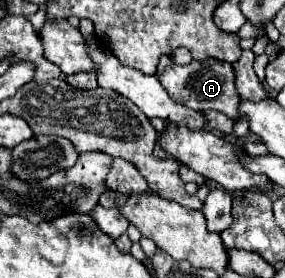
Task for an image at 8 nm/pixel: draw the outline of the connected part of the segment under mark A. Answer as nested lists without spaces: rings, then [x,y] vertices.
[[[191,61],[189,65],[171,65],[167,67],[167,71],[159,77],[161,85],[169,91],[169,95],[173,99],[177,99],[177,103],[187,103],[189,107],[195,107],[197,111],[221,111],[231,119],[237,119],[239,113],[239,91],[235,87],[235,69],[231,63],[215,63],[215,65],[203,65],[201,61]]]

